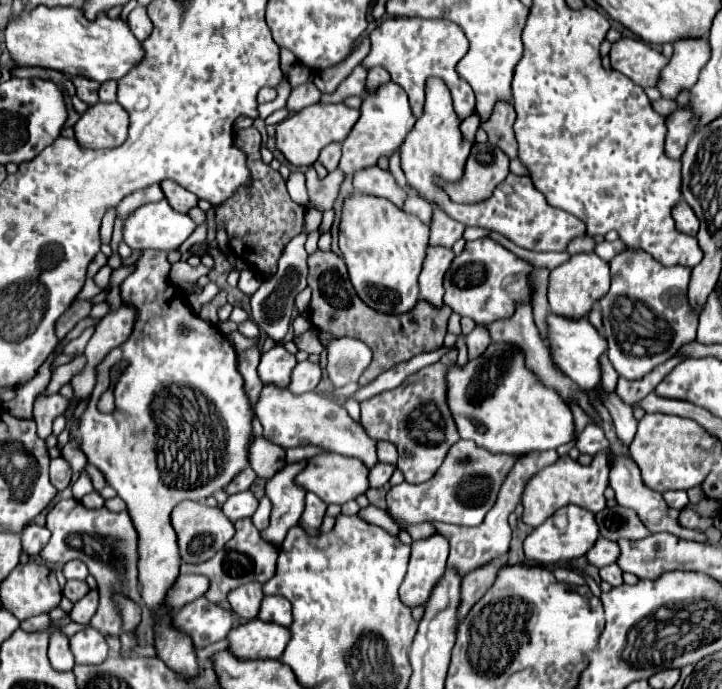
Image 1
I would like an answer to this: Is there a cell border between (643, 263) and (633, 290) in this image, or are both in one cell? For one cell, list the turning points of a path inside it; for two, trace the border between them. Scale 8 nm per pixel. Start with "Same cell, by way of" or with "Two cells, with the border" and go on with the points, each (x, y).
Same cell, by way of (636, 276)

